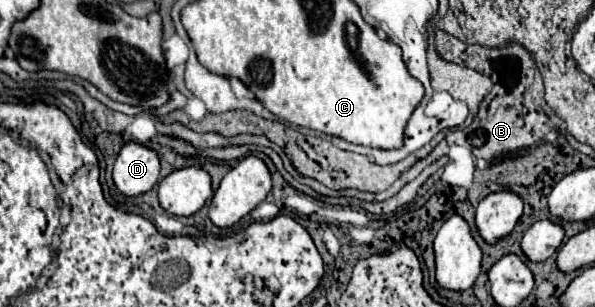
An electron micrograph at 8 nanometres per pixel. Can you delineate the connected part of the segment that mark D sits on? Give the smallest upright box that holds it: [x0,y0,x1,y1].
[114,142,160,196]

